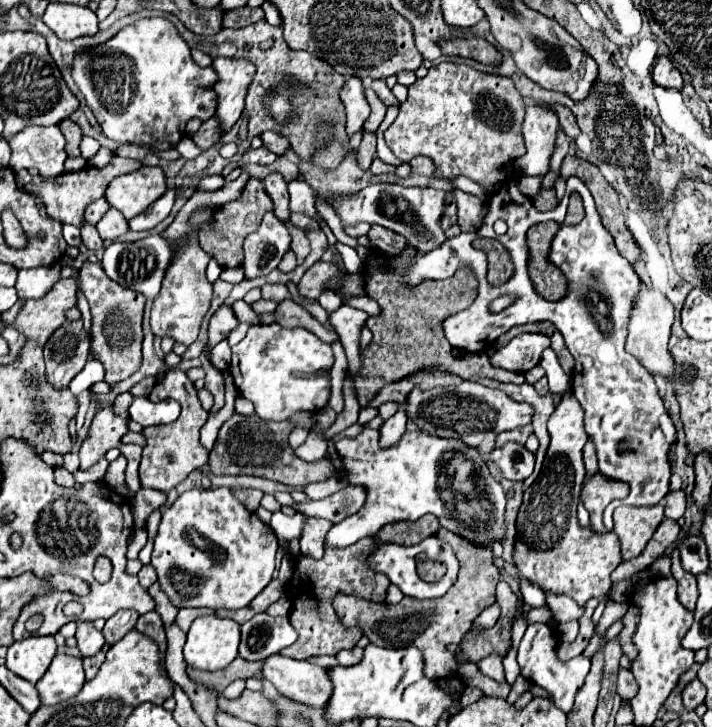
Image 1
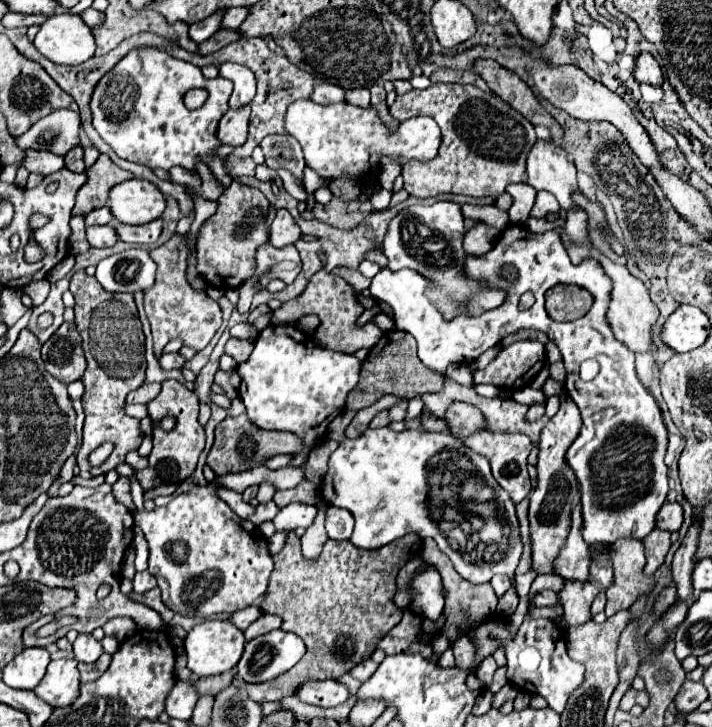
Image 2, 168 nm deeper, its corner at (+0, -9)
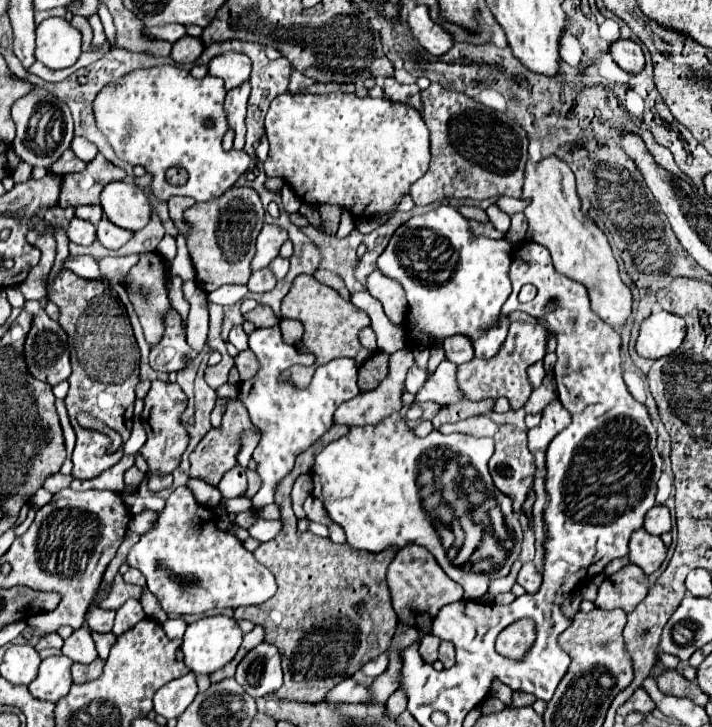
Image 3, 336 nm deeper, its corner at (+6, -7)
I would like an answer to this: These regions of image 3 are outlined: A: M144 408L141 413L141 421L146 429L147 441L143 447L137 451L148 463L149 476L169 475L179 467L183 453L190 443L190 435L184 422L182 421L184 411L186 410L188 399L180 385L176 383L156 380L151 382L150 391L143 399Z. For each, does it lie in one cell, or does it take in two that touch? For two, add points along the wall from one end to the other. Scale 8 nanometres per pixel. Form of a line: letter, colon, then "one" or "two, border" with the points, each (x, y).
A: one

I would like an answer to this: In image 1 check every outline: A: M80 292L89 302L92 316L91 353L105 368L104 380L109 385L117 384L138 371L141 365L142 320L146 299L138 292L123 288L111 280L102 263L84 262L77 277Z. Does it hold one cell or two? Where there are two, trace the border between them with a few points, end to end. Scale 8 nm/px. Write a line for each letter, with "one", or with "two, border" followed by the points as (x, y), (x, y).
A: one

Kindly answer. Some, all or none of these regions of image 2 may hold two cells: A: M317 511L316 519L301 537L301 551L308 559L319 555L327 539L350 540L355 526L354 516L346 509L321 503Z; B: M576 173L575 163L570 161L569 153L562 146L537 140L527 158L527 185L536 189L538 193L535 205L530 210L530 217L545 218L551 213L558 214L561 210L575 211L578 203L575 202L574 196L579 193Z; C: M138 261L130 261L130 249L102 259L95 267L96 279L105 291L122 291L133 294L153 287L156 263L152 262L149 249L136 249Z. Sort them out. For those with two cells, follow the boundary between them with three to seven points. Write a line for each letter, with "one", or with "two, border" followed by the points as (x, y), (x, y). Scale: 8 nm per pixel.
A: two, border (325, 505), (324, 528), (329, 538)
B: two, border (538, 193), (550, 193), (561, 209)
C: one

